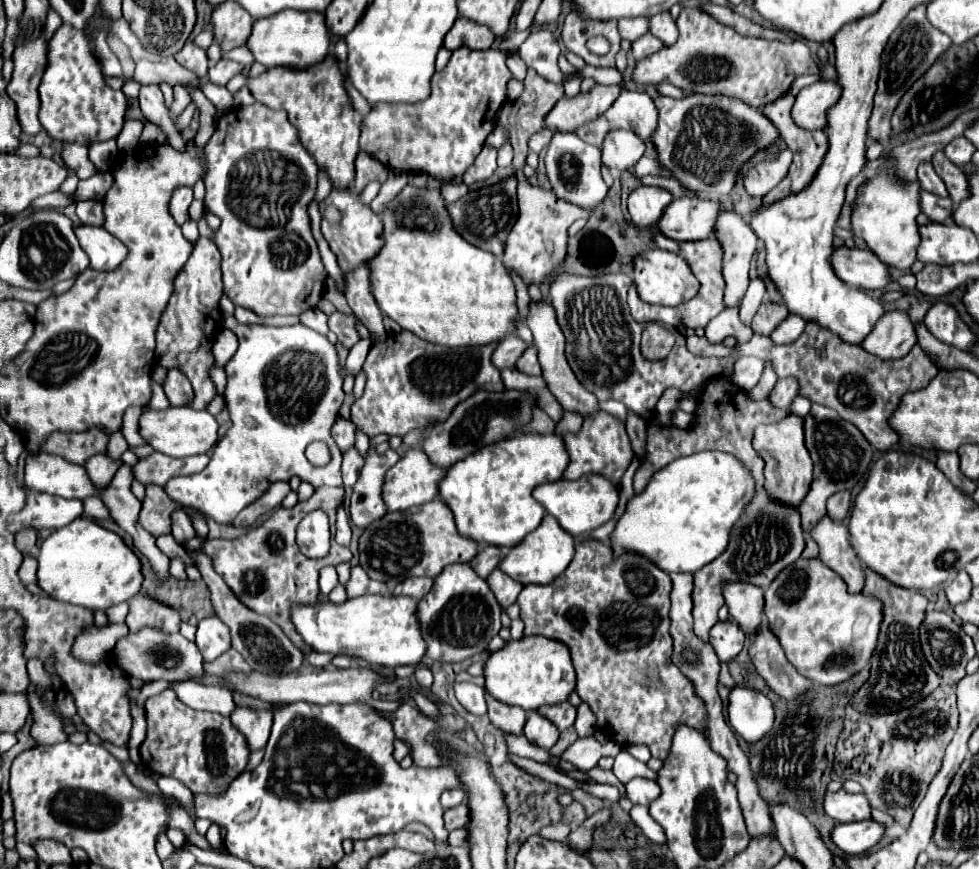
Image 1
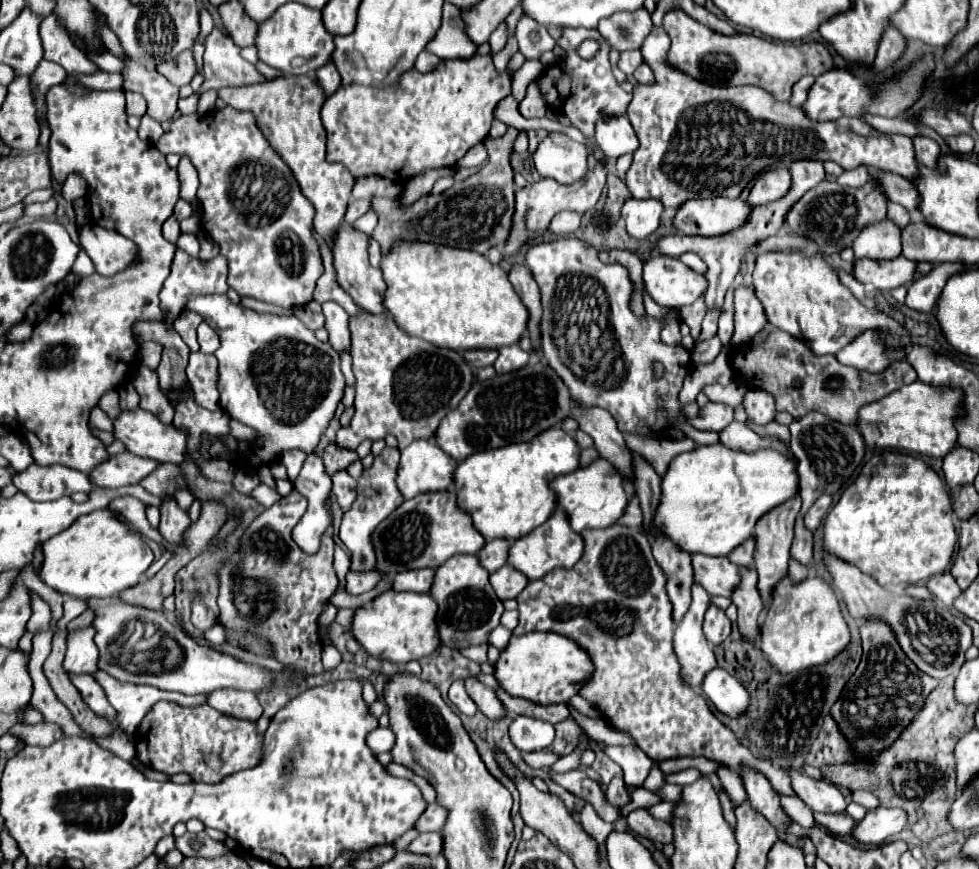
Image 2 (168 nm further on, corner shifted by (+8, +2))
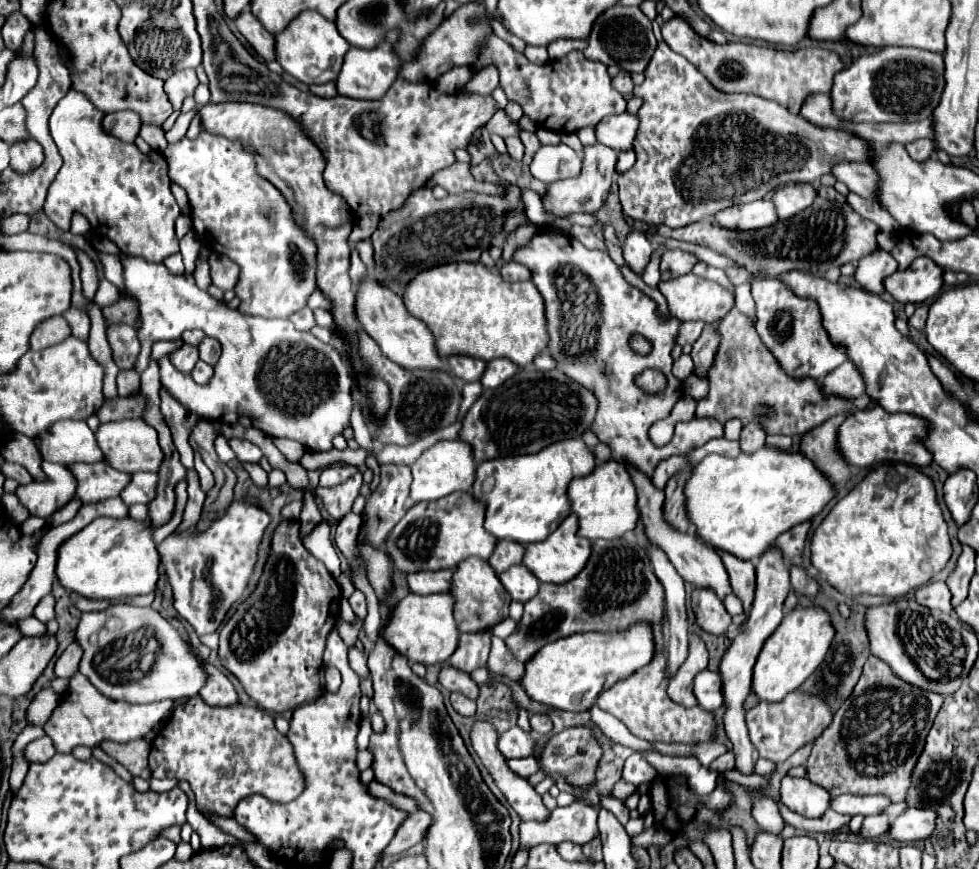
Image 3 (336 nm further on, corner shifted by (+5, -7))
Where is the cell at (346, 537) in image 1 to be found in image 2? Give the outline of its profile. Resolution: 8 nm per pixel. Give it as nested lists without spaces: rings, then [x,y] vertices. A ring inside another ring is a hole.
[[[335,545],[333,567],[339,580],[339,585],[346,586],[346,574],[350,569],[351,557],[349,554],[344,554],[343,550]]]

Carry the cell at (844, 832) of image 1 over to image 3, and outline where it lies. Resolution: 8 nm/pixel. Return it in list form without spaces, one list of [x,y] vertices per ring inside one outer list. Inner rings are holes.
[[[907,808],[891,824],[889,836],[897,842],[917,842],[931,836],[935,830],[935,812],[931,808]]]

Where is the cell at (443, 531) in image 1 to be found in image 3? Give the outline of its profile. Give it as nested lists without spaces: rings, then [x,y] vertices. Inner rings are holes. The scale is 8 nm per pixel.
[[[453,492],[443,500],[419,502],[407,508],[407,514],[397,522],[397,526],[387,536],[387,552],[399,572],[421,572],[455,568],[461,560],[469,556],[479,556],[487,560],[497,544],[497,540],[483,528],[485,504],[475,500],[471,492]]]

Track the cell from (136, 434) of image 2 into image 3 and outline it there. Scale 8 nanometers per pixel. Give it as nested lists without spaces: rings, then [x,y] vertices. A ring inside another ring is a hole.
[[[119,420],[119,422],[101,424],[99,430],[95,432],[95,440],[103,452],[103,460],[119,472],[127,472],[127,474],[157,472],[163,460],[163,452],[161,452],[155,428],[151,428],[143,420]]]

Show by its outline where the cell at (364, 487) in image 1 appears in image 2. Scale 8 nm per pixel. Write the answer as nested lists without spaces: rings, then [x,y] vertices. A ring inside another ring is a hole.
[[[386,447],[378,457],[374,457],[374,463],[370,467],[366,467],[358,479],[356,503],[352,503],[352,509],[348,509],[342,517],[340,539],[352,551],[352,565],[350,565],[352,571],[372,571],[374,569],[376,557],[372,551],[370,533],[376,529],[376,525],[382,519],[386,519],[402,503],[402,495],[398,493],[398,489],[394,485],[398,459],[400,459],[400,451],[394,447]]]

